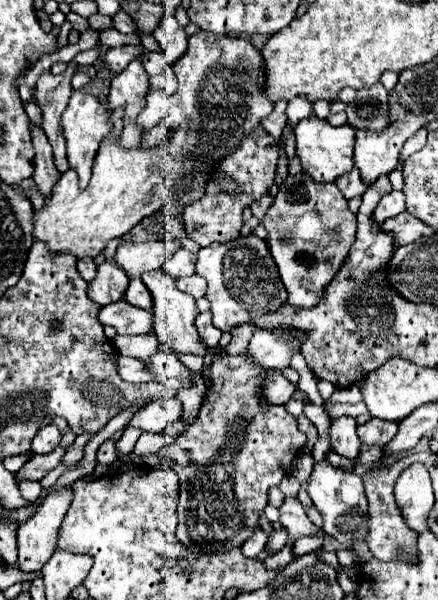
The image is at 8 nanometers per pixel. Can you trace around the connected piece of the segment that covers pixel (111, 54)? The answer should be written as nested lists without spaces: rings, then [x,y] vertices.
[[[119,46],[119,48],[109,48],[103,54],[103,68],[113,70],[113,72],[123,72],[123,68],[127,68],[127,64],[131,60],[135,60],[135,56],[143,56],[147,50],[143,46]]]

